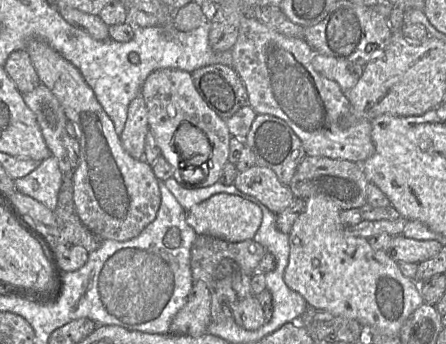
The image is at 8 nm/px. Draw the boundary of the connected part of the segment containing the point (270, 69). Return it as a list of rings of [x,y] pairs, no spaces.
[[[243,17],[239,33],[231,49],[233,65],[248,93],[248,103],[257,114],[269,114],[285,121],[302,142],[308,156],[342,159],[362,164],[371,157],[375,147],[371,138],[371,121],[349,123],[350,103],[339,84],[318,73],[312,66],[313,50],[304,39],[285,36],[253,17]]]

